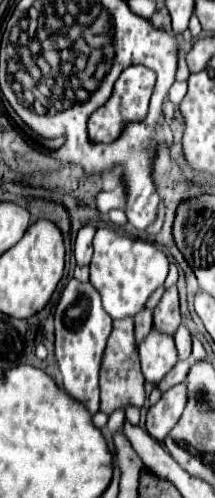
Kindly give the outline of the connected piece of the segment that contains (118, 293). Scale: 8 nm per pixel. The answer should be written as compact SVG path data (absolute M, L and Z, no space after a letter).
M101 228L95 232L93 238L93 260L91 260L91 282L95 286L95 290L101 294L103 300L103 310L113 318L129 318L129 316L137 316L149 296L163 286L167 272L169 272L169 260L167 256L155 248L149 242L141 242L141 240L131 240L127 236L117 234L115 230L107 230Z

